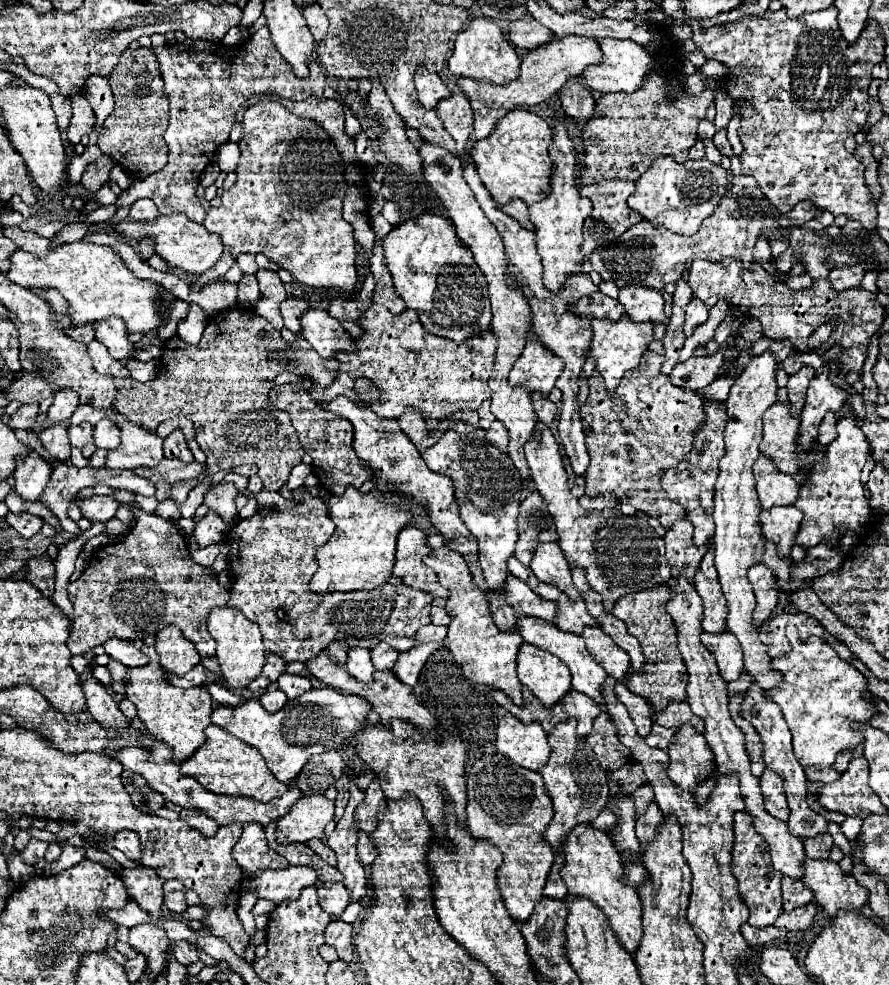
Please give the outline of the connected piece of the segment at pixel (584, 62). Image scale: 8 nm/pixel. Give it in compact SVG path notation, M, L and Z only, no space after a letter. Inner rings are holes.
M563 36L563 38L553 38L547 44L541 44L533 50L527 50L523 56L521 64L521 76L517 80L511 80L509 84L489 84L483 80L469 80L467 76L457 76L455 84L459 90L471 100L473 112L475 112L475 132L471 134L471 140L467 142L467 154L473 146L475 140L485 138L491 134L495 122L505 116L509 110L519 108L519 106L535 106L545 102L549 96L557 94L569 78L581 78L581 72L593 64L601 62L601 44L597 38L587 38L587 36Z

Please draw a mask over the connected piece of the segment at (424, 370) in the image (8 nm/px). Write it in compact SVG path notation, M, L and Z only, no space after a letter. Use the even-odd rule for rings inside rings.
M371 304L371 308L361 316L359 326L365 330L365 336L355 340L359 352L335 356L341 366L333 384L327 388L313 384L313 388L309 390L315 402L333 400L341 394L359 402L353 392L353 380L363 376L381 388L379 402L373 404L369 400L363 400L363 404L369 404L377 416L399 418L405 406L415 406L429 420L429 428L435 428L435 420L449 416L457 410L477 410L481 402L491 396L487 380L493 370L493 356L497 344L491 330L481 332L479 336L473 336L461 344L455 344L447 338L425 332L417 312L407 310L395 316L381 304Z

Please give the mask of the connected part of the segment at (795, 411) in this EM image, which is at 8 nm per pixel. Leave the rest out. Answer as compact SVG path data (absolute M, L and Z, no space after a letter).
M803 366L797 374L789 376L787 392L789 392L789 402L791 402L791 414L799 416L803 406L805 406L805 390L809 380L815 376L815 370L811 366Z

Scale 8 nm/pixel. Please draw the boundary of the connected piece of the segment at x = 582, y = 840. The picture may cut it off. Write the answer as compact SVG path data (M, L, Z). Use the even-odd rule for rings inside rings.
M589 824L575 826L565 840L563 854L565 854L565 866L561 870L561 878L567 886L567 894L589 898L597 908L601 908L619 944L629 954L633 954L639 948L639 942L643 936L641 900L637 896L637 888L623 882L625 866L609 834L603 830L595 830Z

